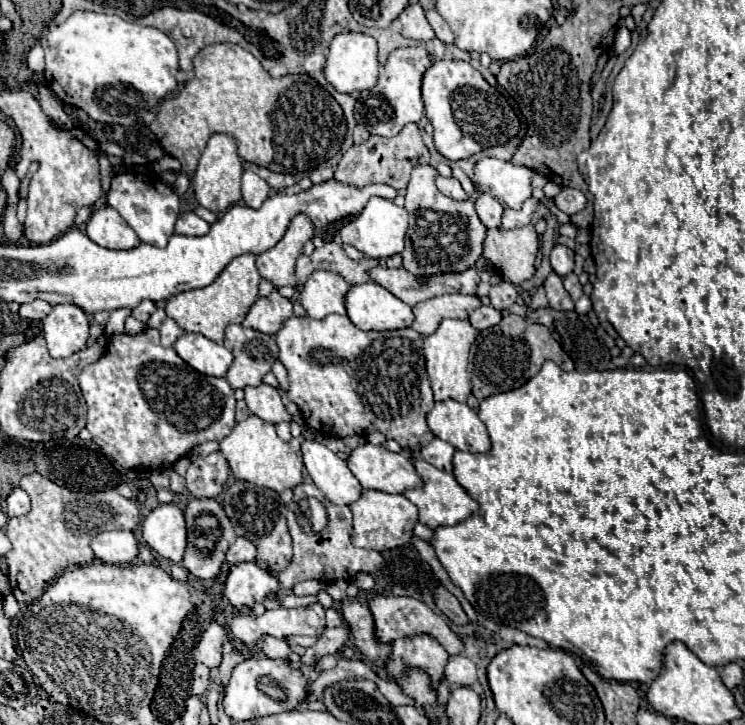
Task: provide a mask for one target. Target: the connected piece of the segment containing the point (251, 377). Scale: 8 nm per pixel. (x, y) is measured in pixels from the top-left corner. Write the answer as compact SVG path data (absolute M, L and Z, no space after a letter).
M229 324L225 328L225 348L235 356L225 376L231 388L259 386L261 378L271 370L279 352L271 336L243 328L239 324Z

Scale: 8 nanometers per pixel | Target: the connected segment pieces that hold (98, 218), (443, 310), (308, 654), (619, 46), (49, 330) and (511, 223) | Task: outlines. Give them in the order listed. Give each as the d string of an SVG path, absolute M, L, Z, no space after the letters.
M99 206L91 212L87 222L87 236L95 244L113 250L131 250L141 244L133 228L111 206Z
M463 294L437 296L413 306L415 322L411 328L423 336L429 336L433 334L433 330L437 330L441 320L469 318L469 314L479 306L481 306L481 300L477 296L463 296Z
M327 628L323 636L319 636L319 640L305 650L305 654L301 656L301 664L315 664L327 654L337 654L341 646L347 642L347 636L349 636L347 628L331 628L331 630Z
M621 24L617 30L617 36L615 36L615 42L613 42L613 52L621 54L629 48L629 44L631 44L631 32Z
M59 304L41 322L49 354L67 358L85 348L89 338L89 320L79 306Z
M529 198L523 202L523 206L519 210L511 210L507 208L505 214L503 214L503 230L511 230L511 228L521 228L525 224L531 222L531 216L533 216L533 210L539 206L539 200L535 198Z

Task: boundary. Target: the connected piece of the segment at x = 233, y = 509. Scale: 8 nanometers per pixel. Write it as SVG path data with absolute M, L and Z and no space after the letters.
M237 480L235 484L231 484L225 490L223 508L225 508L227 518L233 520L235 534L243 536L243 538L247 538L249 542L255 544L255 548L257 548L257 560L255 560L257 566L261 566L261 568L265 568L273 574L279 574L289 566L291 556L293 556L293 544L291 544L287 520L285 520L287 506L275 490L259 488L255 484Z

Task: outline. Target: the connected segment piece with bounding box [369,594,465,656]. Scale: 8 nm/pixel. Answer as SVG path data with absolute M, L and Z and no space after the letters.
M377 594L369 600L369 610L373 614L373 620L375 620L375 636L379 642L393 642L395 638L413 638L417 634L427 634L431 638L435 638L451 656L455 654L461 654L465 644L461 640L459 634L455 634L447 622L437 616L429 606L425 606L423 602L415 600L415 598L407 598L407 596L383 596L383 594Z

